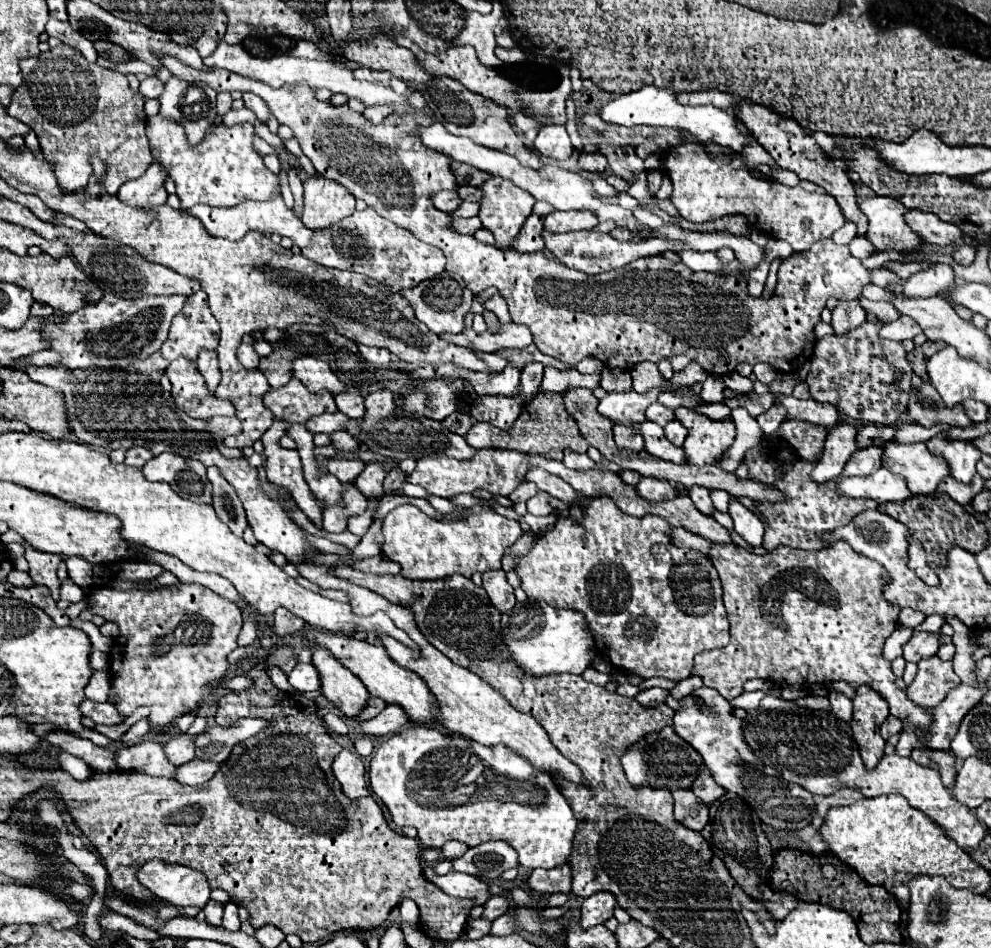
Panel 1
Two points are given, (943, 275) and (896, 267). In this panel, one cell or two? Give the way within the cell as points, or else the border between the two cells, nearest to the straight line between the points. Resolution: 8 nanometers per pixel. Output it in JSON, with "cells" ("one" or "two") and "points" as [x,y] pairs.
{"cells":"two","points":[[902,283],[908,281],[908,279],[910,279],[912,275],[915,275],[920,271],[930,269],[936,264]]}

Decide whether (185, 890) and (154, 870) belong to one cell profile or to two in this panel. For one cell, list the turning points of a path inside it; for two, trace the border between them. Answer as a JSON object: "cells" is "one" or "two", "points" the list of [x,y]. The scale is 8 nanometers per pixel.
{"cells":"one","points":[[171,878]]}

